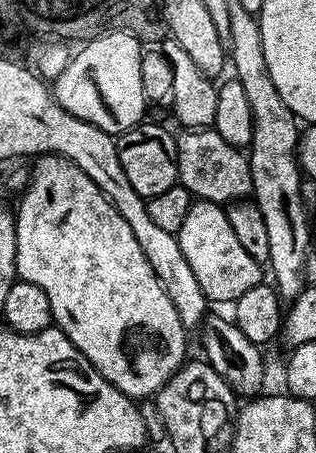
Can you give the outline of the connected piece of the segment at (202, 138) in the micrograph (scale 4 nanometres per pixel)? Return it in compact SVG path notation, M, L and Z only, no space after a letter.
M186 128L176 138L178 182L195 199L229 204L249 199L252 194L252 172L249 157L239 147L228 144L212 128Z

